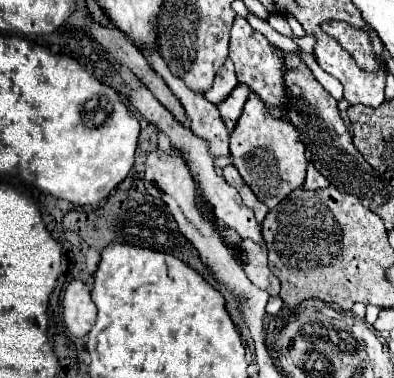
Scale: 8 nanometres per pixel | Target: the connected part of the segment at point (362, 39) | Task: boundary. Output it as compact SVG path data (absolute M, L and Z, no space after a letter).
M329 21L323 23L325 33L333 35L333 39L337 39L359 63L359 67L363 67L365 71L375 71L377 59L371 53L371 43L369 43L369 35L365 31L357 31L355 27L341 23L341 21Z

